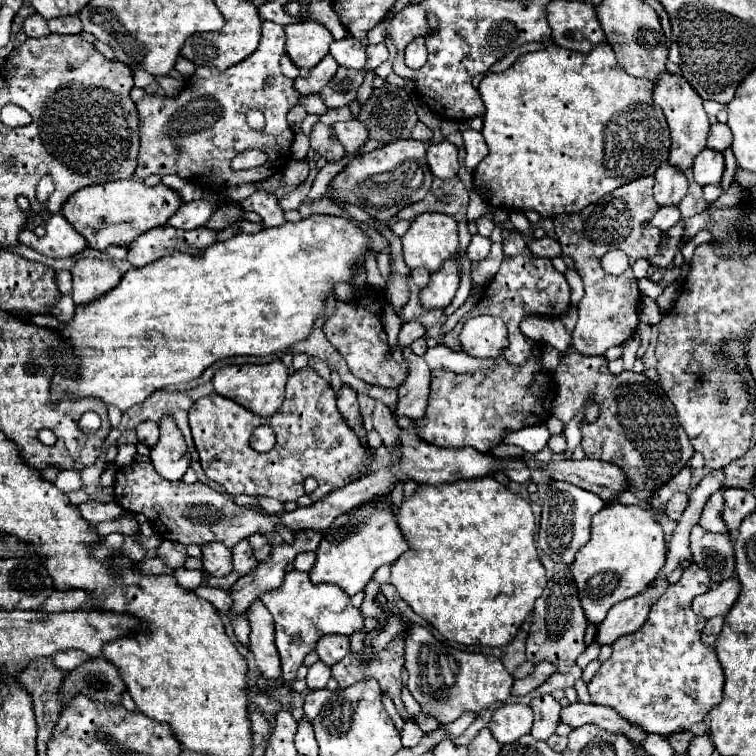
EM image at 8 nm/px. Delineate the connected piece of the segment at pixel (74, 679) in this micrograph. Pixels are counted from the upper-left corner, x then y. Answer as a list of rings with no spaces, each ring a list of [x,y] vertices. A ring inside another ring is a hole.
[[[88,658],[78,668],[64,674],[58,686],[60,706],[66,708],[78,694],[88,696],[94,702],[110,702],[122,704],[122,696],[126,692],[126,684],[118,668],[106,658]]]

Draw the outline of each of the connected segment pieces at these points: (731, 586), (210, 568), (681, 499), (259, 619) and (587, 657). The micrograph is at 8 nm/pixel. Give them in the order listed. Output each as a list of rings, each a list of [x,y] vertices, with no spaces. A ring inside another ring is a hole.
[[[730,578],[726,582],[720,582],[718,588],[696,596],[692,602],[692,610],[704,616],[706,620],[714,616],[726,616],[734,606],[738,594],[740,594],[740,582],[736,578]]]
[[[204,544],[202,564],[210,576],[226,576],[232,572],[232,552],[224,544]]]
[[[674,494],[668,502],[666,502],[666,516],[670,518],[670,520],[678,520],[680,516],[682,516],[682,512],[684,512],[684,508],[686,508],[686,494]]]
[[[254,602],[248,608],[248,620],[250,620],[250,650],[256,658],[256,666],[268,680],[280,680],[282,668],[274,644],[274,622],[270,612],[262,602]]]
[[[594,640],[594,642],[586,648],[586,652],[578,658],[578,666],[582,666],[582,668],[584,668],[588,662],[596,660],[596,658],[598,658],[598,654],[600,654],[600,646],[598,646],[598,642]]]

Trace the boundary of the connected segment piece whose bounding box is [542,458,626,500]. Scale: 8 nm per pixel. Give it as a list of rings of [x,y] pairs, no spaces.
[[[584,458],[580,462],[548,462],[542,466],[542,470],[546,470],[552,480],[566,480],[570,484],[576,484],[584,490],[598,494],[602,500],[610,500],[626,490],[626,478],[622,476],[622,470],[602,460]]]

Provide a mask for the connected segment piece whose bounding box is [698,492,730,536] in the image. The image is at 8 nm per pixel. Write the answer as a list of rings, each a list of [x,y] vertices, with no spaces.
[[[714,492],[714,496],[710,496],[710,500],[706,502],[706,508],[704,508],[698,524],[708,532],[718,532],[718,534],[730,536],[730,530],[722,518],[722,510],[724,510],[724,496],[722,496],[722,492]]]

